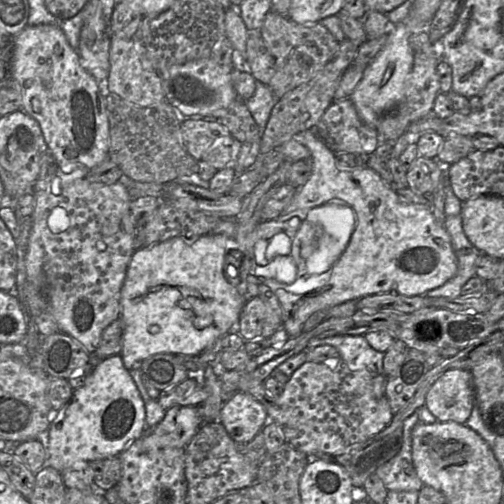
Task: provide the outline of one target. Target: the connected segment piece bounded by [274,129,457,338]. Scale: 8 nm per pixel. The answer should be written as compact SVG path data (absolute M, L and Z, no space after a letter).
M314 129L302 131L293 139L298 140L311 153L312 173L308 181L297 187L296 193L289 205L280 215L290 215L301 220L296 235L291 239L290 256L297 266L297 276L307 277L316 274L315 270L307 268L307 261L317 248L317 240L322 231L318 223L307 220L309 211L327 203L346 204L355 213L355 228L352 235L333 266L330 268L329 279L321 288L306 294L292 294L283 289L274 292L282 308L282 327L289 338L297 337L302 332L306 319L319 310L328 310L350 300L359 300L362 297L398 293L406 296L421 295L424 292L437 288L451 279L457 272L457 261L452 249L451 239L444 225L435 221L429 207L416 203L404 203L399 199L396 188L387 185L372 169L364 166L358 169L344 170L336 165L336 154L318 137Z

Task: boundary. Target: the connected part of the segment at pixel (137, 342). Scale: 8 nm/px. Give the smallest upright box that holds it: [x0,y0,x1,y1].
[120,234,247,370]

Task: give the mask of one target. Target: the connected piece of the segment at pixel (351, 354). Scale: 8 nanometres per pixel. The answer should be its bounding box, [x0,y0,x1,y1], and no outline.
[307,335,384,375]

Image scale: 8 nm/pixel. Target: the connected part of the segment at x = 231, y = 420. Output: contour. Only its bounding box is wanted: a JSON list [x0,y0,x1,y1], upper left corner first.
[218,392,269,444]

